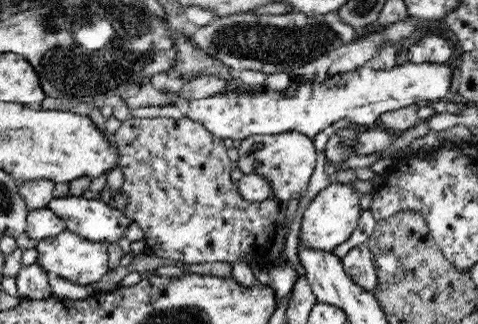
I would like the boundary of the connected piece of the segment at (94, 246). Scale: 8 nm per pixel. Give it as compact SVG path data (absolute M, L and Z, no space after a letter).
M68 229L61 231L57 237L41 239L35 245L35 250L39 254L36 262L45 273L52 273L61 279L75 283L75 285L91 286L109 271L108 244L83 239Z

